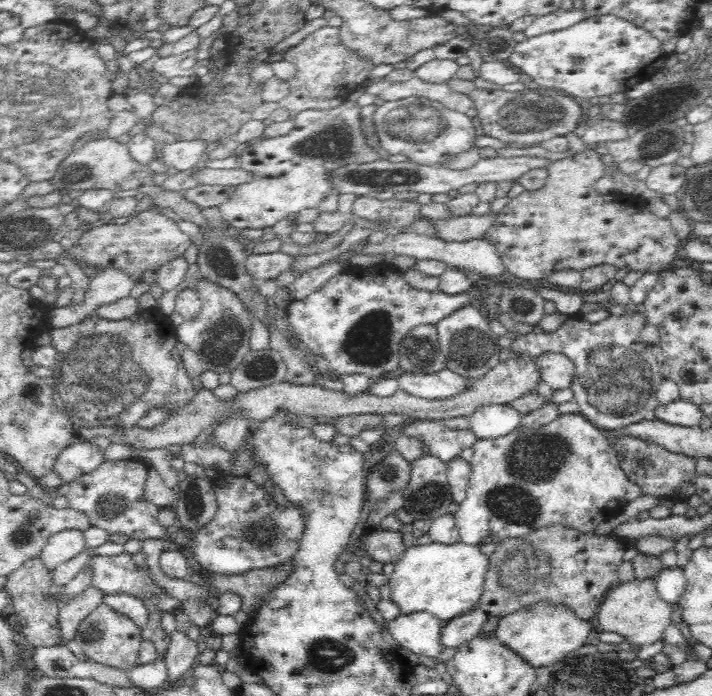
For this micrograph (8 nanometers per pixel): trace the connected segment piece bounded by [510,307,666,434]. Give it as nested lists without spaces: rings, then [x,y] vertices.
[[[628,308],[618,315],[604,316],[598,323],[590,323],[580,316],[569,316],[554,332],[541,329],[538,325],[527,334],[512,334],[512,353],[518,352],[526,357],[538,357],[544,353],[562,353],[574,363],[574,380],[571,389],[573,400],[578,404],[579,412],[592,426],[606,431],[608,434],[616,428],[623,430],[626,426],[640,421],[648,416],[651,407],[657,400],[657,388],[663,381],[662,364],[665,352],[659,346],[653,346],[642,341],[640,331],[647,323],[644,312],[640,308]]]

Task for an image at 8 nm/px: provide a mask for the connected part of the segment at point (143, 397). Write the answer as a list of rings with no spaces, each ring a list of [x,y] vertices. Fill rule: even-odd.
[[[159,309],[140,310],[136,315],[132,315],[130,318],[124,320],[106,320],[98,317],[98,315],[91,315],[86,316],[86,318],[78,322],[78,324],[72,324],[72,326],[66,328],[49,330],[51,344],[54,345],[57,350],[57,359],[54,366],[56,373],[50,380],[53,386],[52,397],[54,398],[55,406],[58,407],[58,411],[61,413],[66,412],[74,422],[75,427],[86,425],[96,428],[97,425],[105,425],[121,429],[130,428],[136,425],[149,409],[160,405],[168,405],[170,408],[176,409],[177,406],[188,404],[197,393],[194,384],[190,381],[186,369],[182,364],[181,353],[184,345],[176,339],[174,327],[170,326],[169,319],[162,314]]]

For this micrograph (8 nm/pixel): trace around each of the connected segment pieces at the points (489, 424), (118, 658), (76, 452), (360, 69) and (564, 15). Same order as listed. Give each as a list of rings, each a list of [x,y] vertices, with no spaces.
[[[488,404],[480,406],[472,416],[469,416],[469,429],[477,440],[495,439],[506,436],[518,428],[521,415],[509,404]]]
[[[107,604],[99,605],[96,610],[82,620],[78,631],[74,634],[74,640],[88,658],[106,666],[130,671],[136,666],[136,660],[138,660],[138,650],[142,644],[141,629],[130,617],[116,612]]]
[[[72,442],[56,457],[54,471],[62,479],[63,485],[68,485],[98,468],[105,461],[103,453],[94,443]]]
[[[328,25],[312,32],[297,46],[285,48],[279,59],[294,64],[297,69],[297,76],[286,81],[290,94],[277,103],[278,107],[294,115],[305,110],[327,111],[339,107],[352,92],[369,80],[369,73],[376,67],[364,57],[350,53],[340,41],[339,28]]]
[[[560,8],[550,14],[536,17],[534,22],[524,30],[524,33],[526,34],[526,39],[532,39],[548,32],[565,30],[584,20],[587,20],[587,14],[584,9],[568,11]]]

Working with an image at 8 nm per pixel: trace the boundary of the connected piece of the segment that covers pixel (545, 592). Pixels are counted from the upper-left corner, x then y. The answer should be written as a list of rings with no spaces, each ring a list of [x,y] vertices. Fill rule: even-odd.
[[[562,524],[530,531],[528,536],[505,537],[495,544],[479,603],[472,611],[445,622],[440,632],[442,648],[465,647],[490,618],[502,619],[538,602],[552,604],[554,608],[565,607],[580,621],[594,621],[604,596],[619,583],[618,568],[628,549],[628,540],[619,534],[600,536]]]

